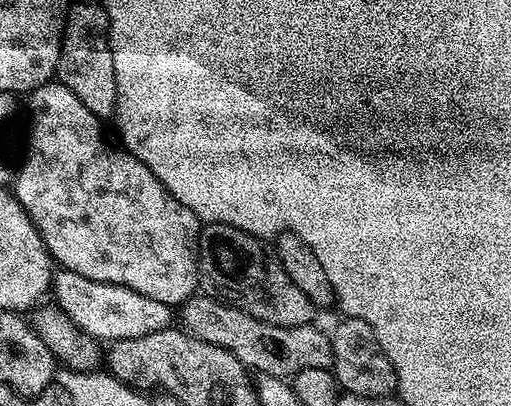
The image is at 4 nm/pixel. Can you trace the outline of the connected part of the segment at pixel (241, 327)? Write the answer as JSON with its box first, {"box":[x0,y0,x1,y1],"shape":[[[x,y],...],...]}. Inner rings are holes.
{"box":[180,294,334,378],"shape":[[[195,294],[180,305],[181,331],[198,340],[212,342],[212,346],[228,350],[247,369],[264,376],[292,378],[300,370],[330,368],[334,363],[334,355],[329,335],[314,327],[313,323],[295,328],[272,326],[268,322],[252,318],[231,304],[224,304],[205,294]]]}

